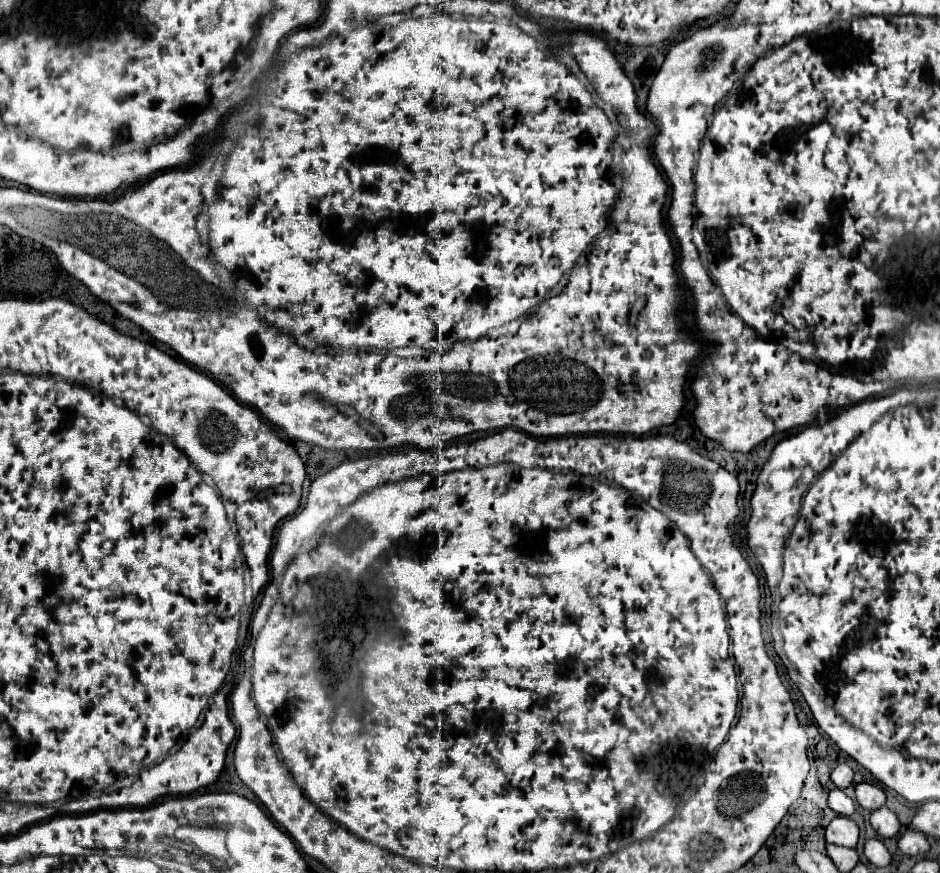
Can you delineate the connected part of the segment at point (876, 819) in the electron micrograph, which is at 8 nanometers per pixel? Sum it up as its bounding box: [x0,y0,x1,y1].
[869,806,901,838]

